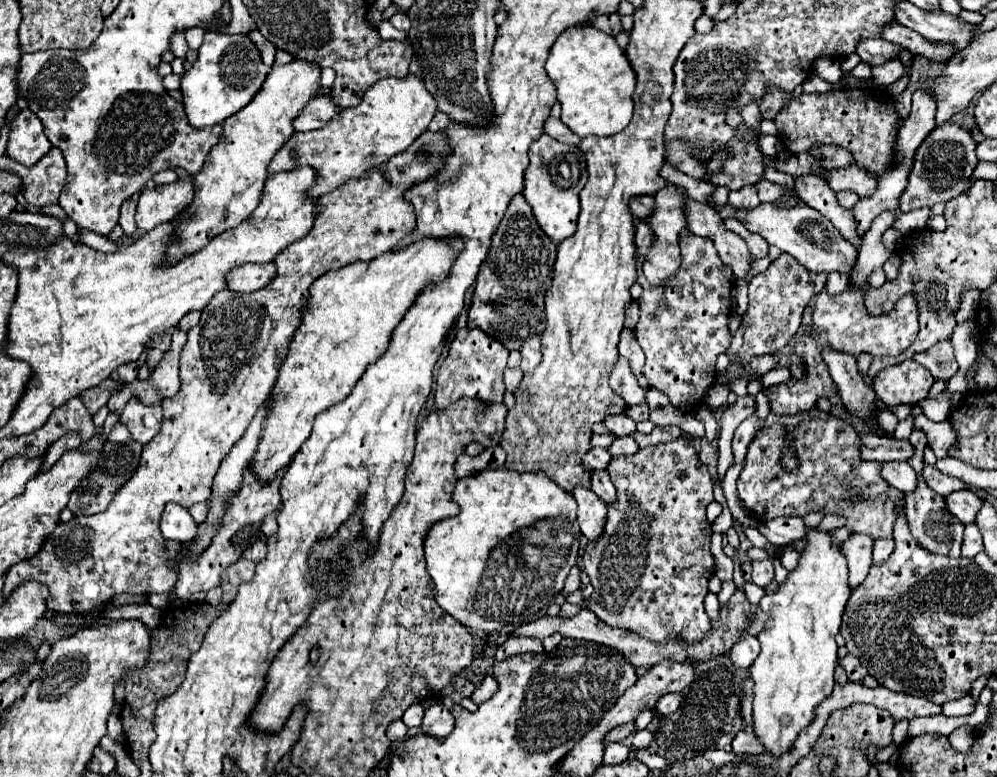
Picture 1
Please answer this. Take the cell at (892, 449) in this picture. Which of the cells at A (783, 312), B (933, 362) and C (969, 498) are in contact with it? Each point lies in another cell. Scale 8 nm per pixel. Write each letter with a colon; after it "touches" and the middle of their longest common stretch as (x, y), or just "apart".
A: apart
B: apart
C: apart

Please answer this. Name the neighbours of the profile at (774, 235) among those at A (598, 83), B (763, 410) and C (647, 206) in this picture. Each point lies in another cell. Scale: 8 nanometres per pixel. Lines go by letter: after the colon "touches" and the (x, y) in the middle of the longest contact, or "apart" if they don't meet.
A: apart
B: apart
C: apart

